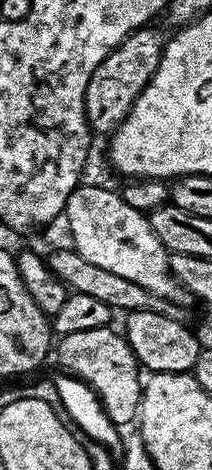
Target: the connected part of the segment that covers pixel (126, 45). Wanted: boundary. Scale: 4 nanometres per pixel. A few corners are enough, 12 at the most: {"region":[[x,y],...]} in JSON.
{"region":[[133,30],[92,72],[86,123],[109,136],[162,59],[164,38]]}

